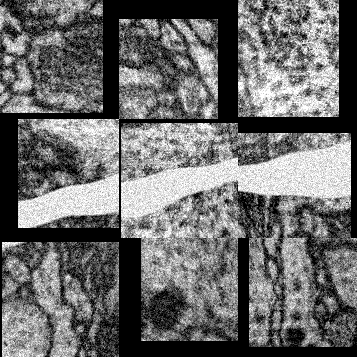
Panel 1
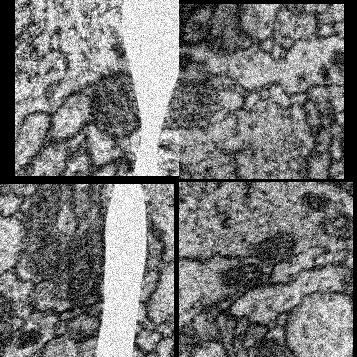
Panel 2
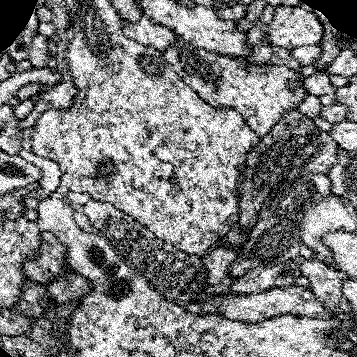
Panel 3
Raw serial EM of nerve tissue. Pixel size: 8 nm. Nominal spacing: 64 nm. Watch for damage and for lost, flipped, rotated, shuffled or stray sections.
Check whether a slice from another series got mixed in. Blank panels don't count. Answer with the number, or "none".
none

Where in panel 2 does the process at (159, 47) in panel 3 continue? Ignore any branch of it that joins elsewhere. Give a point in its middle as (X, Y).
(288, 270)

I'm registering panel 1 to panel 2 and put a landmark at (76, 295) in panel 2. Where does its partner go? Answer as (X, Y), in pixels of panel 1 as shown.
(45, 70)

